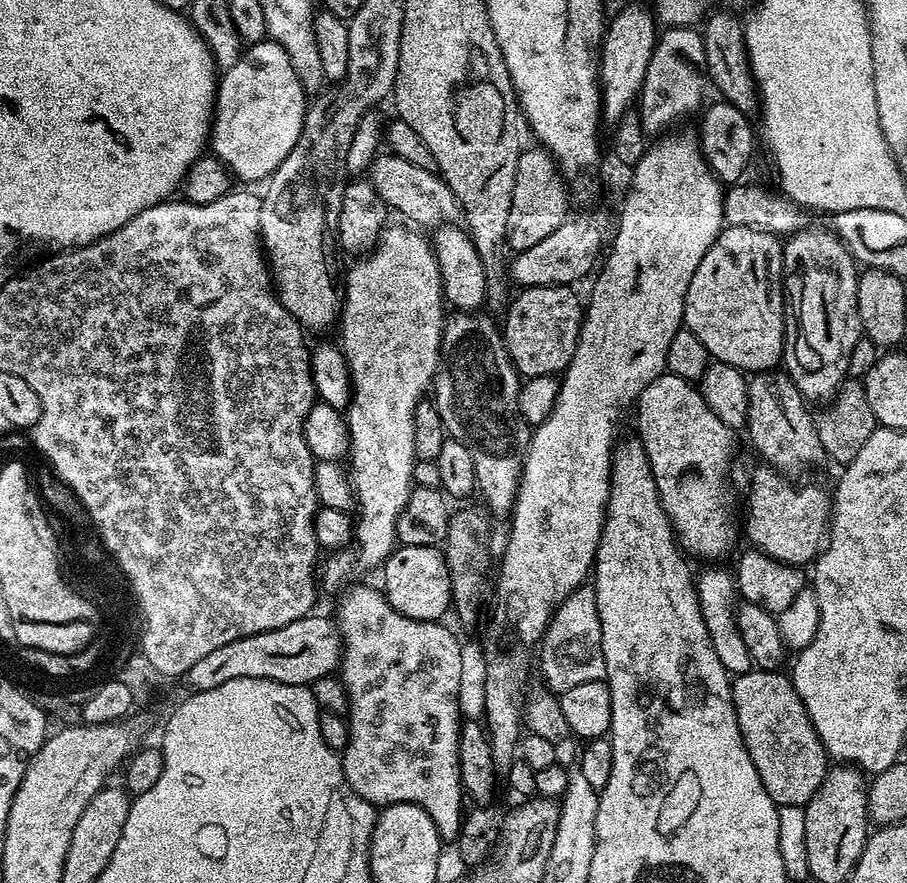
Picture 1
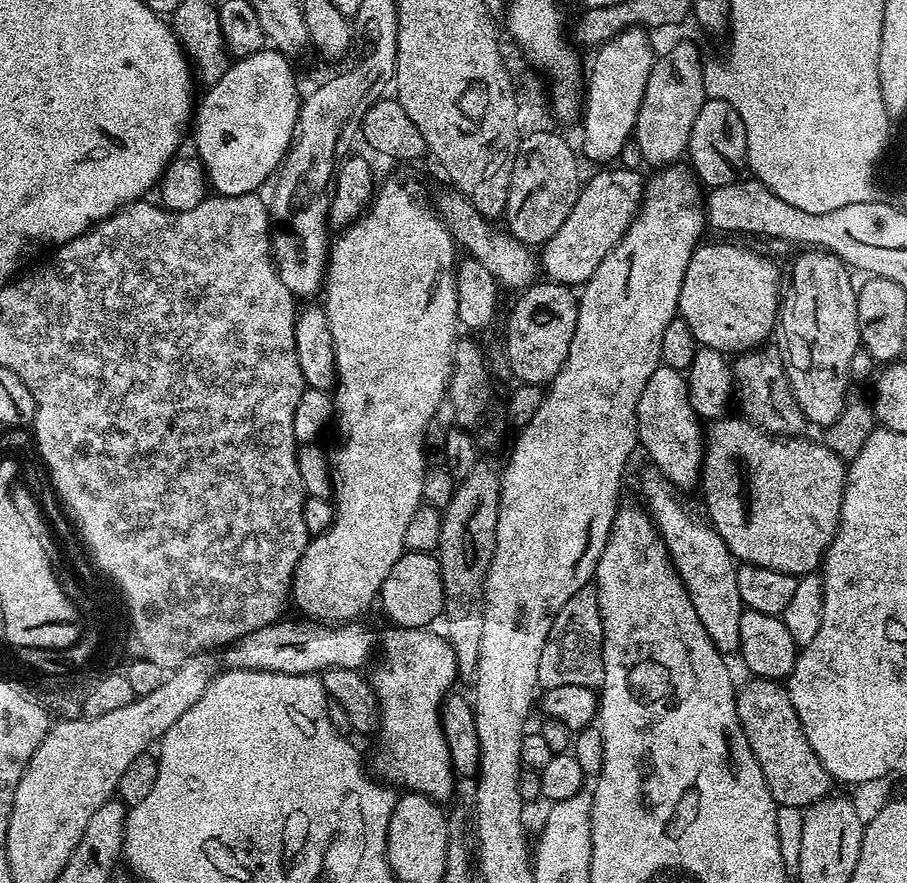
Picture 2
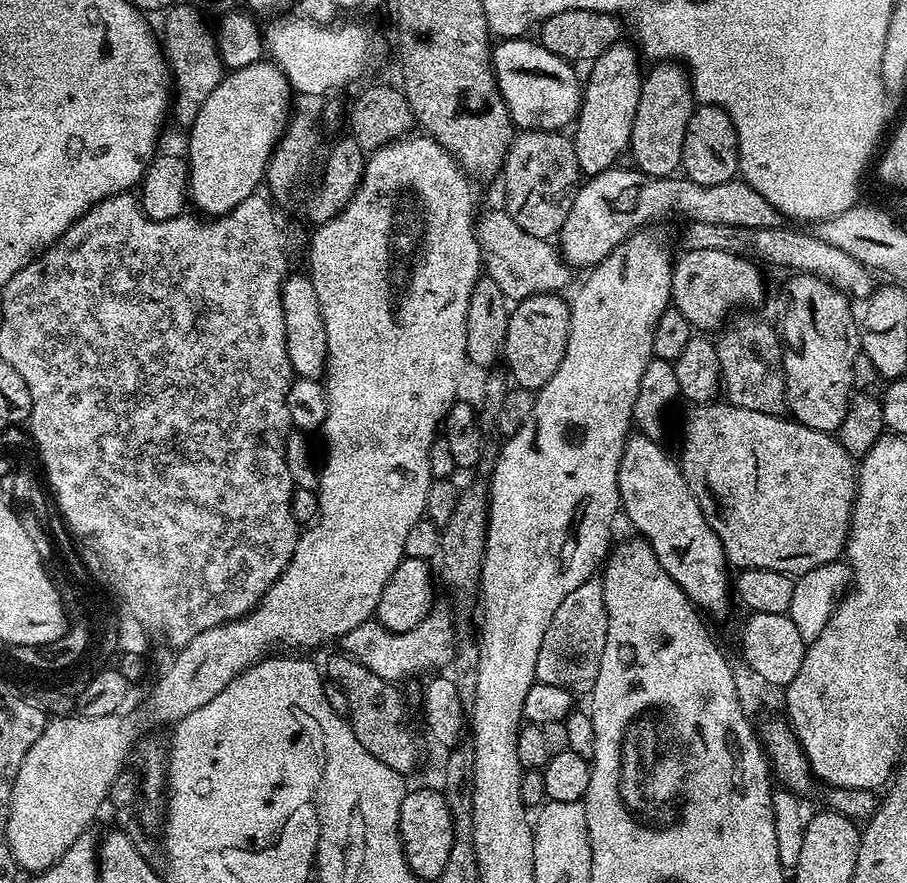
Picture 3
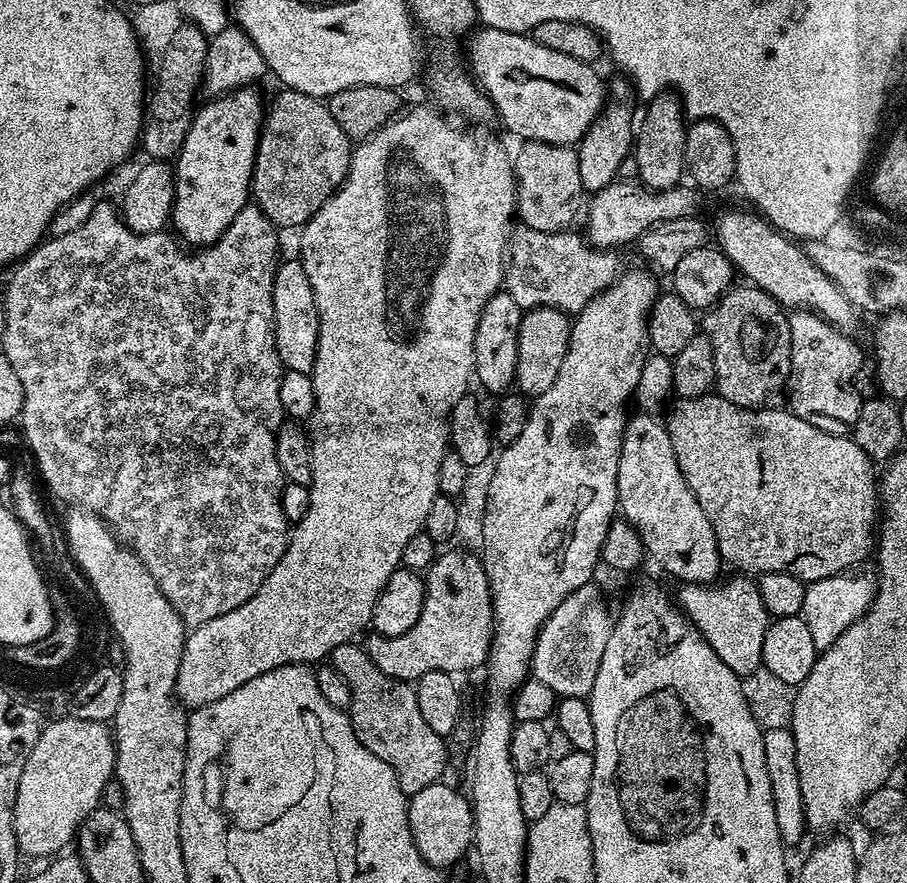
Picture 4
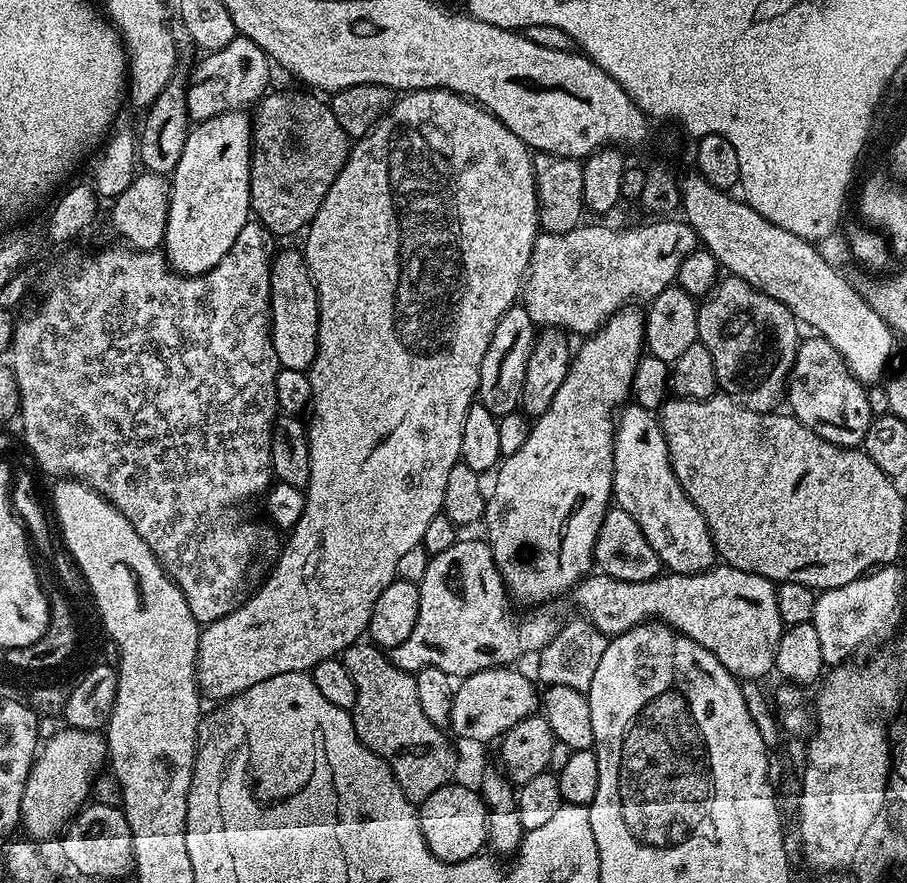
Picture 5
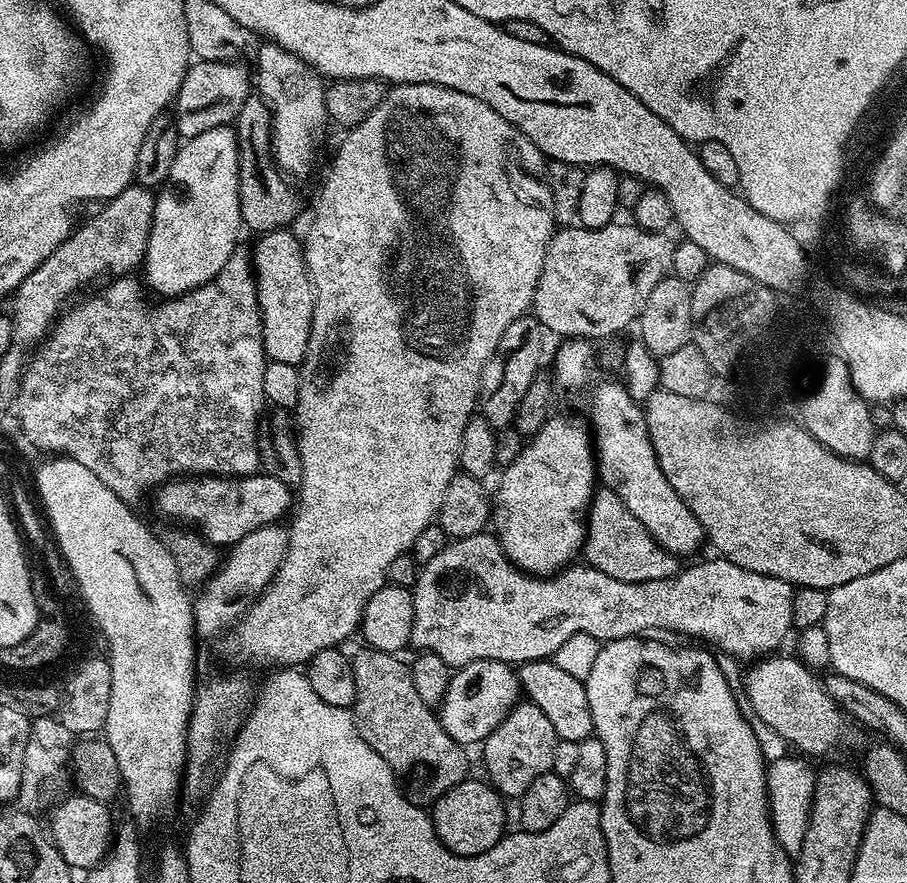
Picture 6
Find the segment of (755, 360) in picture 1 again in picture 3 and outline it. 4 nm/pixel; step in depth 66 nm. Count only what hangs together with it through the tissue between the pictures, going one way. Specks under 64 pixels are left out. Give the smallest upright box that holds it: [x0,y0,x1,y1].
[671,250,764,329]

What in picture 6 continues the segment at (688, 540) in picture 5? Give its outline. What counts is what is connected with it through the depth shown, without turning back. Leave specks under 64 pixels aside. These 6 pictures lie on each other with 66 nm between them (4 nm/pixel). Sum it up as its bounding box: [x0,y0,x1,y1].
[587,380,706,558]

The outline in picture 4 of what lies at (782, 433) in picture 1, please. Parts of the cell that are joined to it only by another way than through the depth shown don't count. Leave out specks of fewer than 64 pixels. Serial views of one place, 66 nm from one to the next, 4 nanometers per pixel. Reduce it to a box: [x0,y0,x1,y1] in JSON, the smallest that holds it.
[702,286,790,408]

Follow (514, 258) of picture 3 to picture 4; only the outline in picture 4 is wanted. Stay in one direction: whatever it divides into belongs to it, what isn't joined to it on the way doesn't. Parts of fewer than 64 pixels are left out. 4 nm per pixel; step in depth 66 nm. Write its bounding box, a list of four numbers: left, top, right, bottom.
[502,226,622,314]

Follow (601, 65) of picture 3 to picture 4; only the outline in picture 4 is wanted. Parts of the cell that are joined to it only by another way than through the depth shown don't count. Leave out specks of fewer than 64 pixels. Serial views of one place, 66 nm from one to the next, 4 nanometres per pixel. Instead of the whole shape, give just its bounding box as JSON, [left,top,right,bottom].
[575,78,634,194]

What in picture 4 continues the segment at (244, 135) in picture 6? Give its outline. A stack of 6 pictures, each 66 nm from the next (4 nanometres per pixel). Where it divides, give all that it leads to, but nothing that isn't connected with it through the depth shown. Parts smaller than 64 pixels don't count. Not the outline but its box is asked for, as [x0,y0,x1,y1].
[251,90,354,229]

